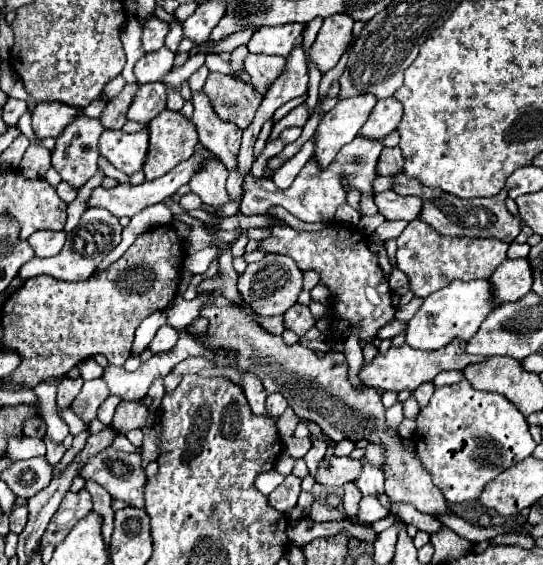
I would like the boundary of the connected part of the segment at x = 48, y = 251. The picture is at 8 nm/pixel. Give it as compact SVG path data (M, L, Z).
M38 230L34 232L28 242L32 246L32 250L36 252L38 258L48 258L48 256L56 256L62 250L62 244L66 240L66 232L52 232L52 230Z

